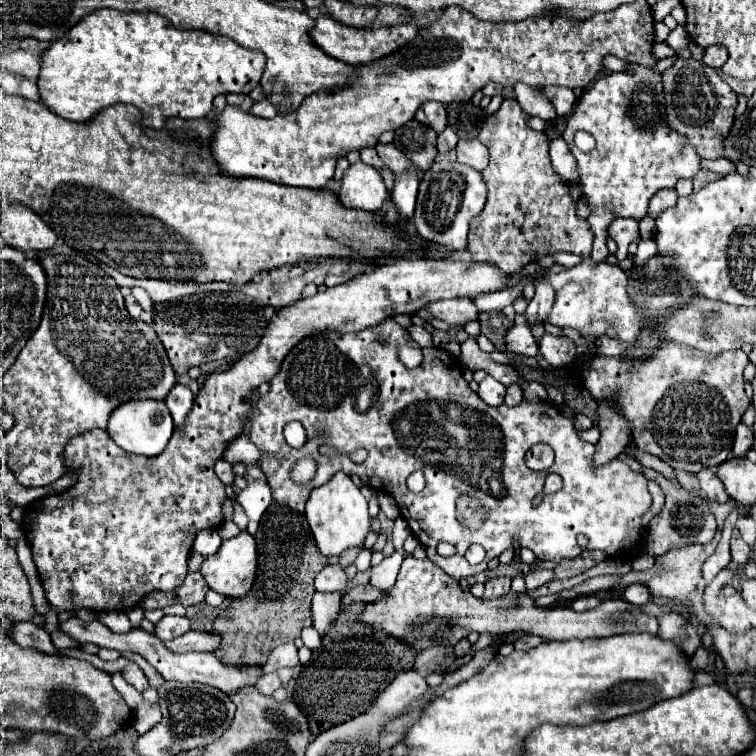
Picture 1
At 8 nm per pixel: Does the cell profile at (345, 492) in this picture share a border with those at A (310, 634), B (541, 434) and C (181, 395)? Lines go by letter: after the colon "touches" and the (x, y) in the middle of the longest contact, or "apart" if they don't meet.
A: apart
B: touches (323, 484)
C: apart

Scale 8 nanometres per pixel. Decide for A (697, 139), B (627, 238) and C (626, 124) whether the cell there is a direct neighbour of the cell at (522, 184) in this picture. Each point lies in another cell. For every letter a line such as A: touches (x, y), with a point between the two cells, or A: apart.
A: apart
B: apart
C: touches (593, 236)

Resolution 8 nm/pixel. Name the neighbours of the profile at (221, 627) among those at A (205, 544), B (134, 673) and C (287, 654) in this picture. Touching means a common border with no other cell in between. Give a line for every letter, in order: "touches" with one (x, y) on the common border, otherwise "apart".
A: apart
B: apart
C: touches (275, 648)

